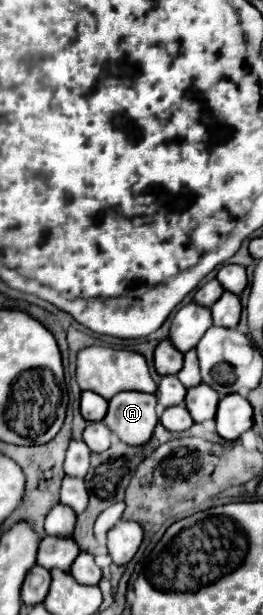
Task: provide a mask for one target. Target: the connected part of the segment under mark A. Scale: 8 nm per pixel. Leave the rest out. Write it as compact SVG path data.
M140 391L116 393L108 401L104 423L128 445L144 445L158 421L156 395Z

